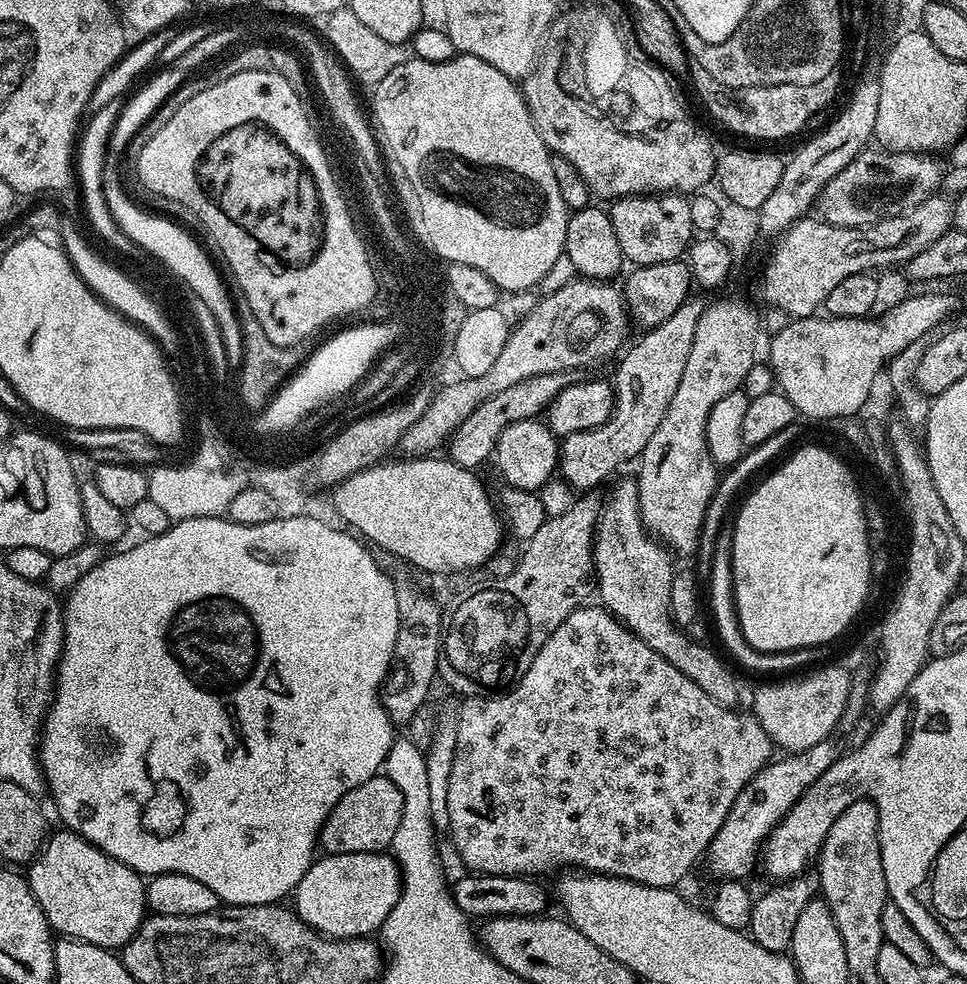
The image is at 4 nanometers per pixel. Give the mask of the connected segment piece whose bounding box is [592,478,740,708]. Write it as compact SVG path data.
M628 478L628 480L618 481L612 488L612 497L609 500L607 497L606 507L600 513L600 521L596 523L596 539L592 545L592 560L596 564L594 588L598 596L600 592L599 603L607 608L616 619L622 621L635 636L642 638L642 642L646 642L650 650L662 654L662 658L666 658L666 662L670 662L674 670L682 670L682 674L686 674L702 691L710 694L714 702L727 708L736 708L740 700L740 684L736 681L735 674L724 665L725 657L723 655L720 657L714 649L708 648L707 643L699 644L692 641L672 618L670 586L674 567L672 568L671 559L673 560L673 557L669 549L653 538L642 522L635 479Z

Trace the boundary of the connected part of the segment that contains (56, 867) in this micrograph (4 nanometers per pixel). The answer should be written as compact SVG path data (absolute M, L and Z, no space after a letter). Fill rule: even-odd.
M53 831L45 839L40 853L26 868L28 885L46 914L48 925L64 938L84 940L88 944L96 944L109 950L123 949L125 944L131 942L146 919L145 881L140 873L118 862L113 856L107 856L102 849L82 839L77 832L59 831Z

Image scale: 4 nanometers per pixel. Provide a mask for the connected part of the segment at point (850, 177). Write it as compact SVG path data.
M868 146L820 192L818 209L823 223L859 230L903 216L926 198L937 195L946 168L936 159L926 152L889 152Z

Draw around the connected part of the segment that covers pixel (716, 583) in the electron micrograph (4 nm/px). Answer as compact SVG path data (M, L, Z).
M725 522L723 526L718 530L718 542L714 546L714 558L712 559L712 569L708 572L706 577L706 583L708 583L708 592L706 588L706 596L712 599L712 616L716 619L716 628L714 624L714 632L720 635L720 640L722 643L728 647L727 655L737 660L744 668L749 668L752 672L786 672L782 674L796 674L801 670L808 670L813 667L816 663L815 660L819 658L821 649L819 647L815 648L795 648L789 652L759 652L754 646L750 646L746 642L746 638L742 634L740 629L740 620L736 616L736 595L732 589L732 530L733 525L731 523Z

